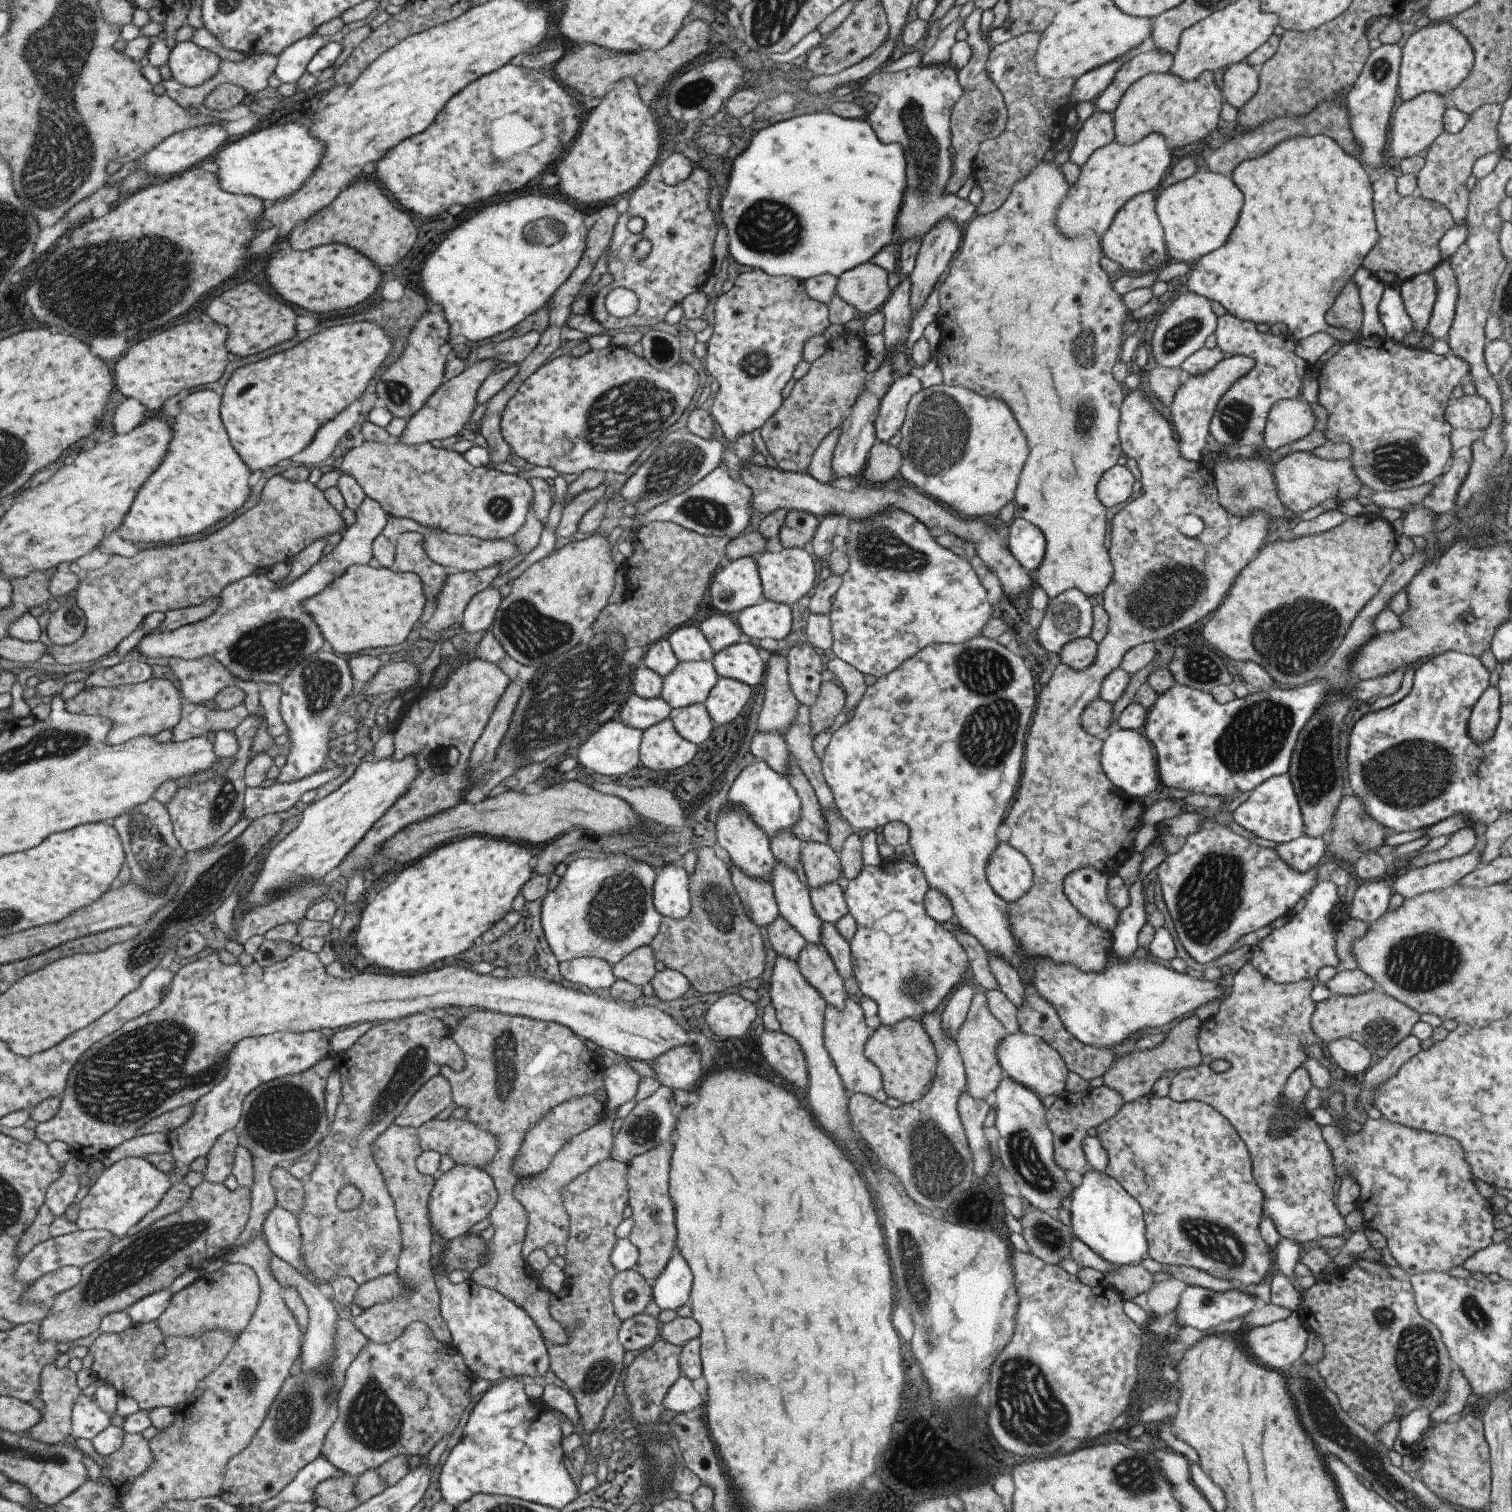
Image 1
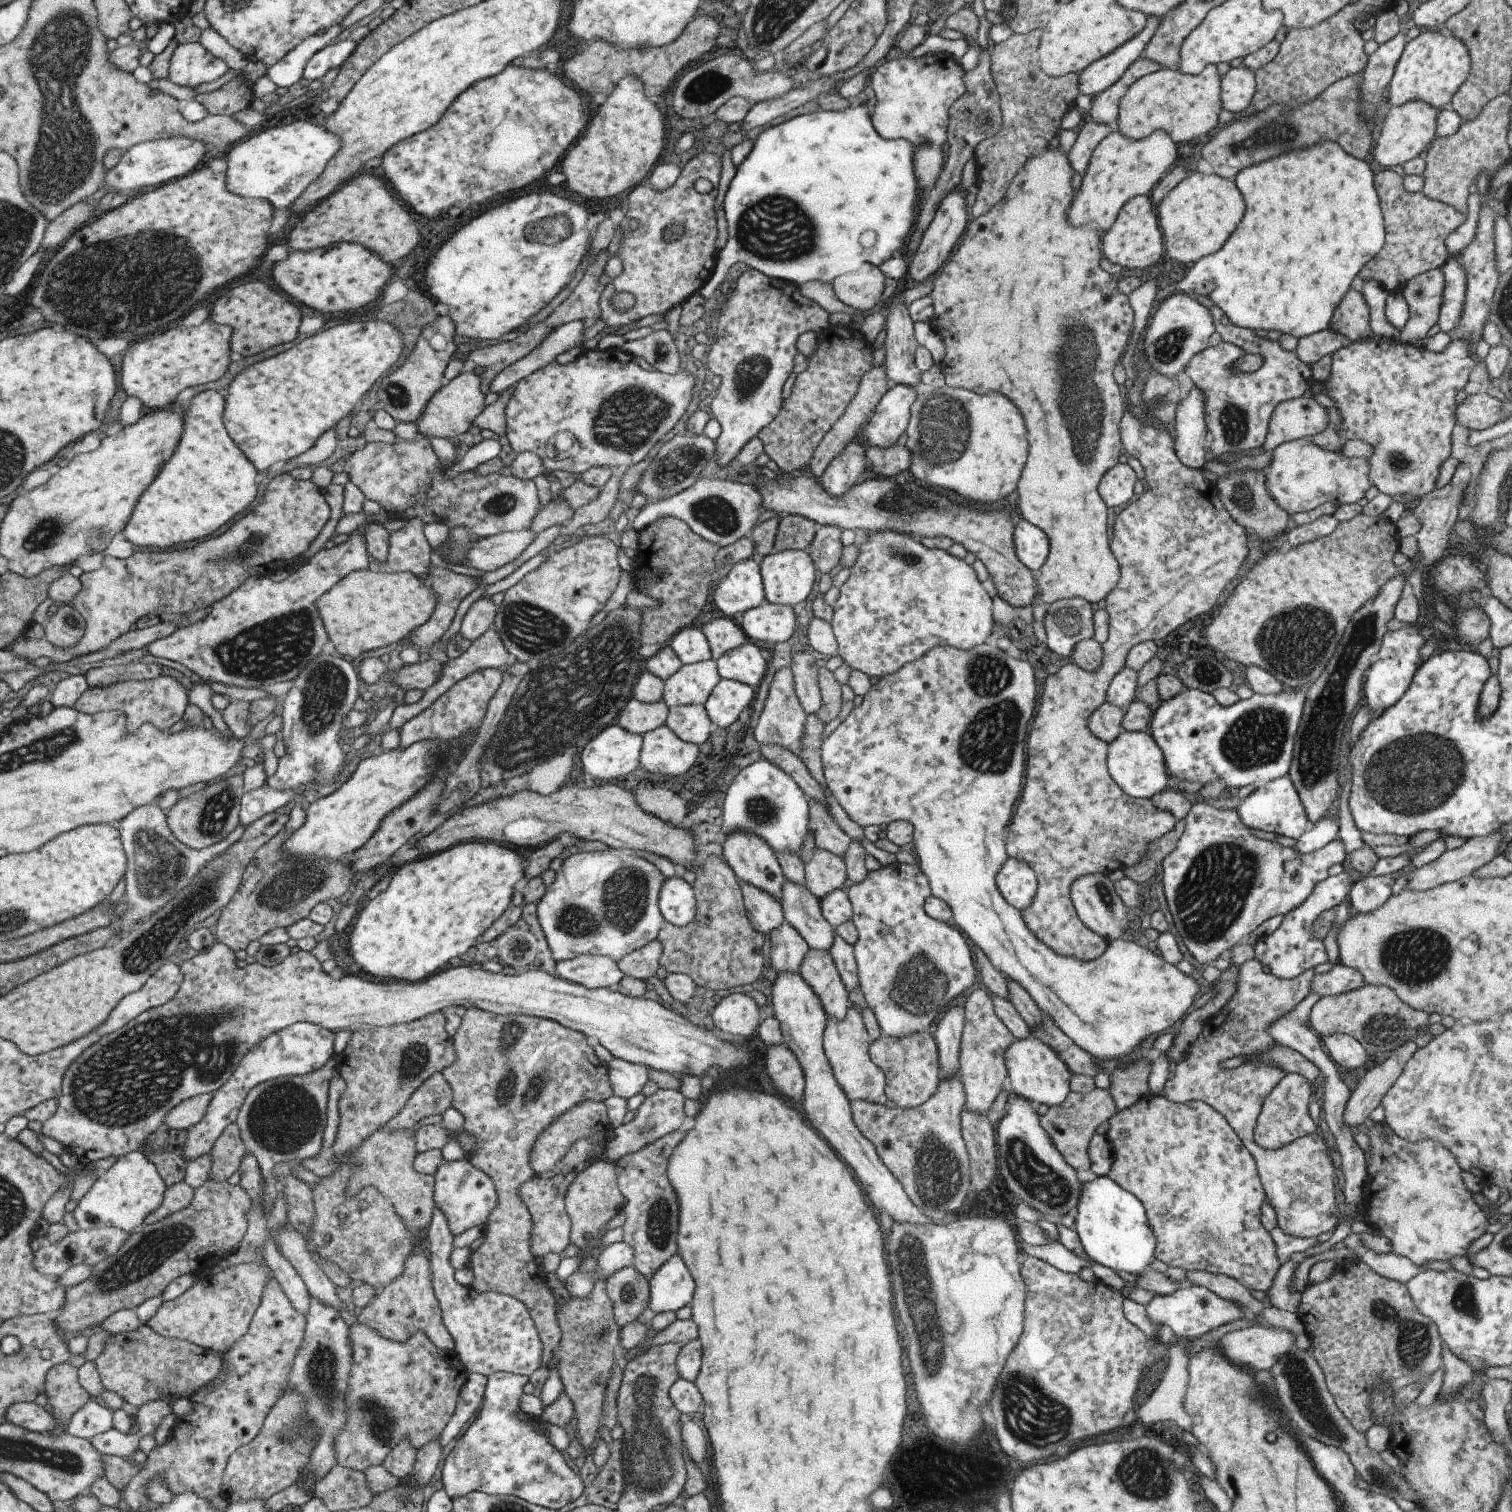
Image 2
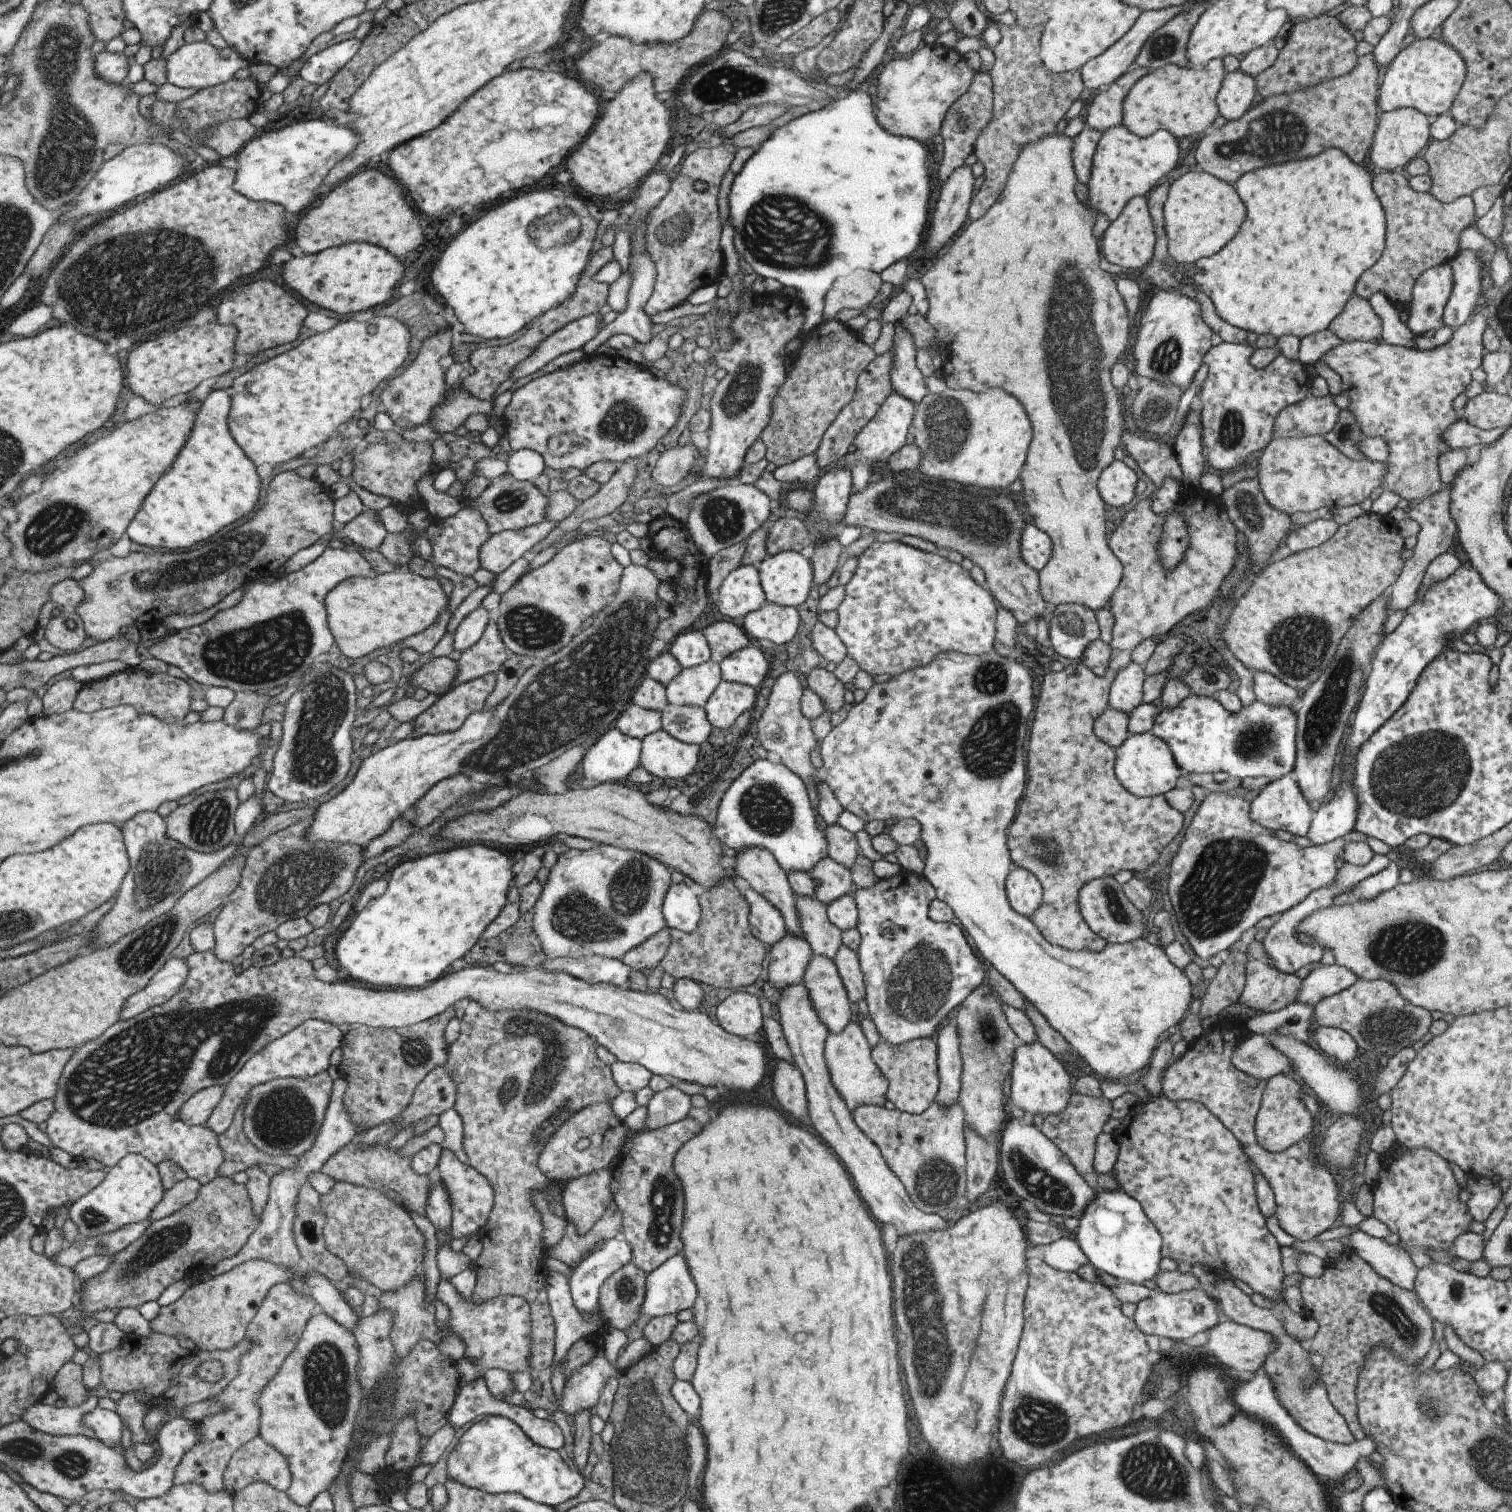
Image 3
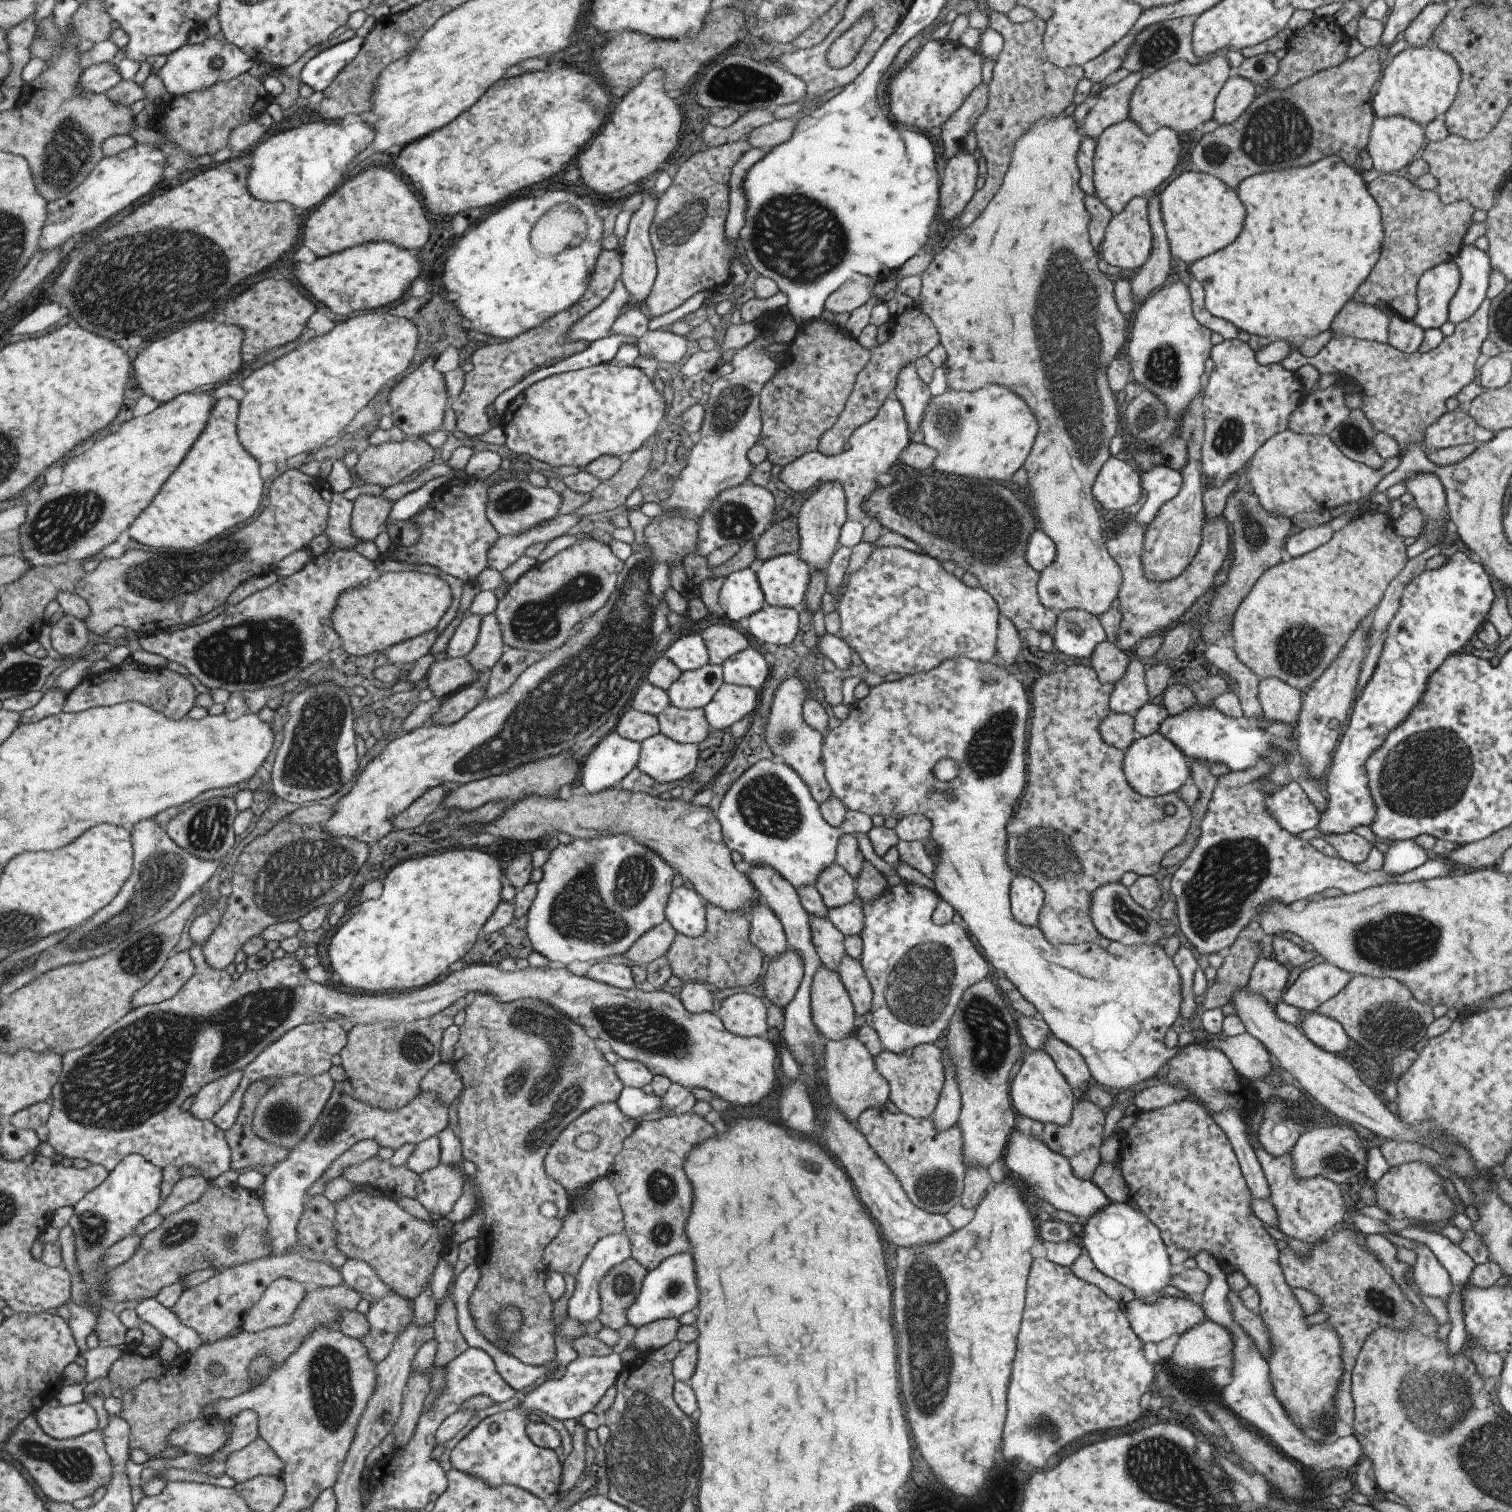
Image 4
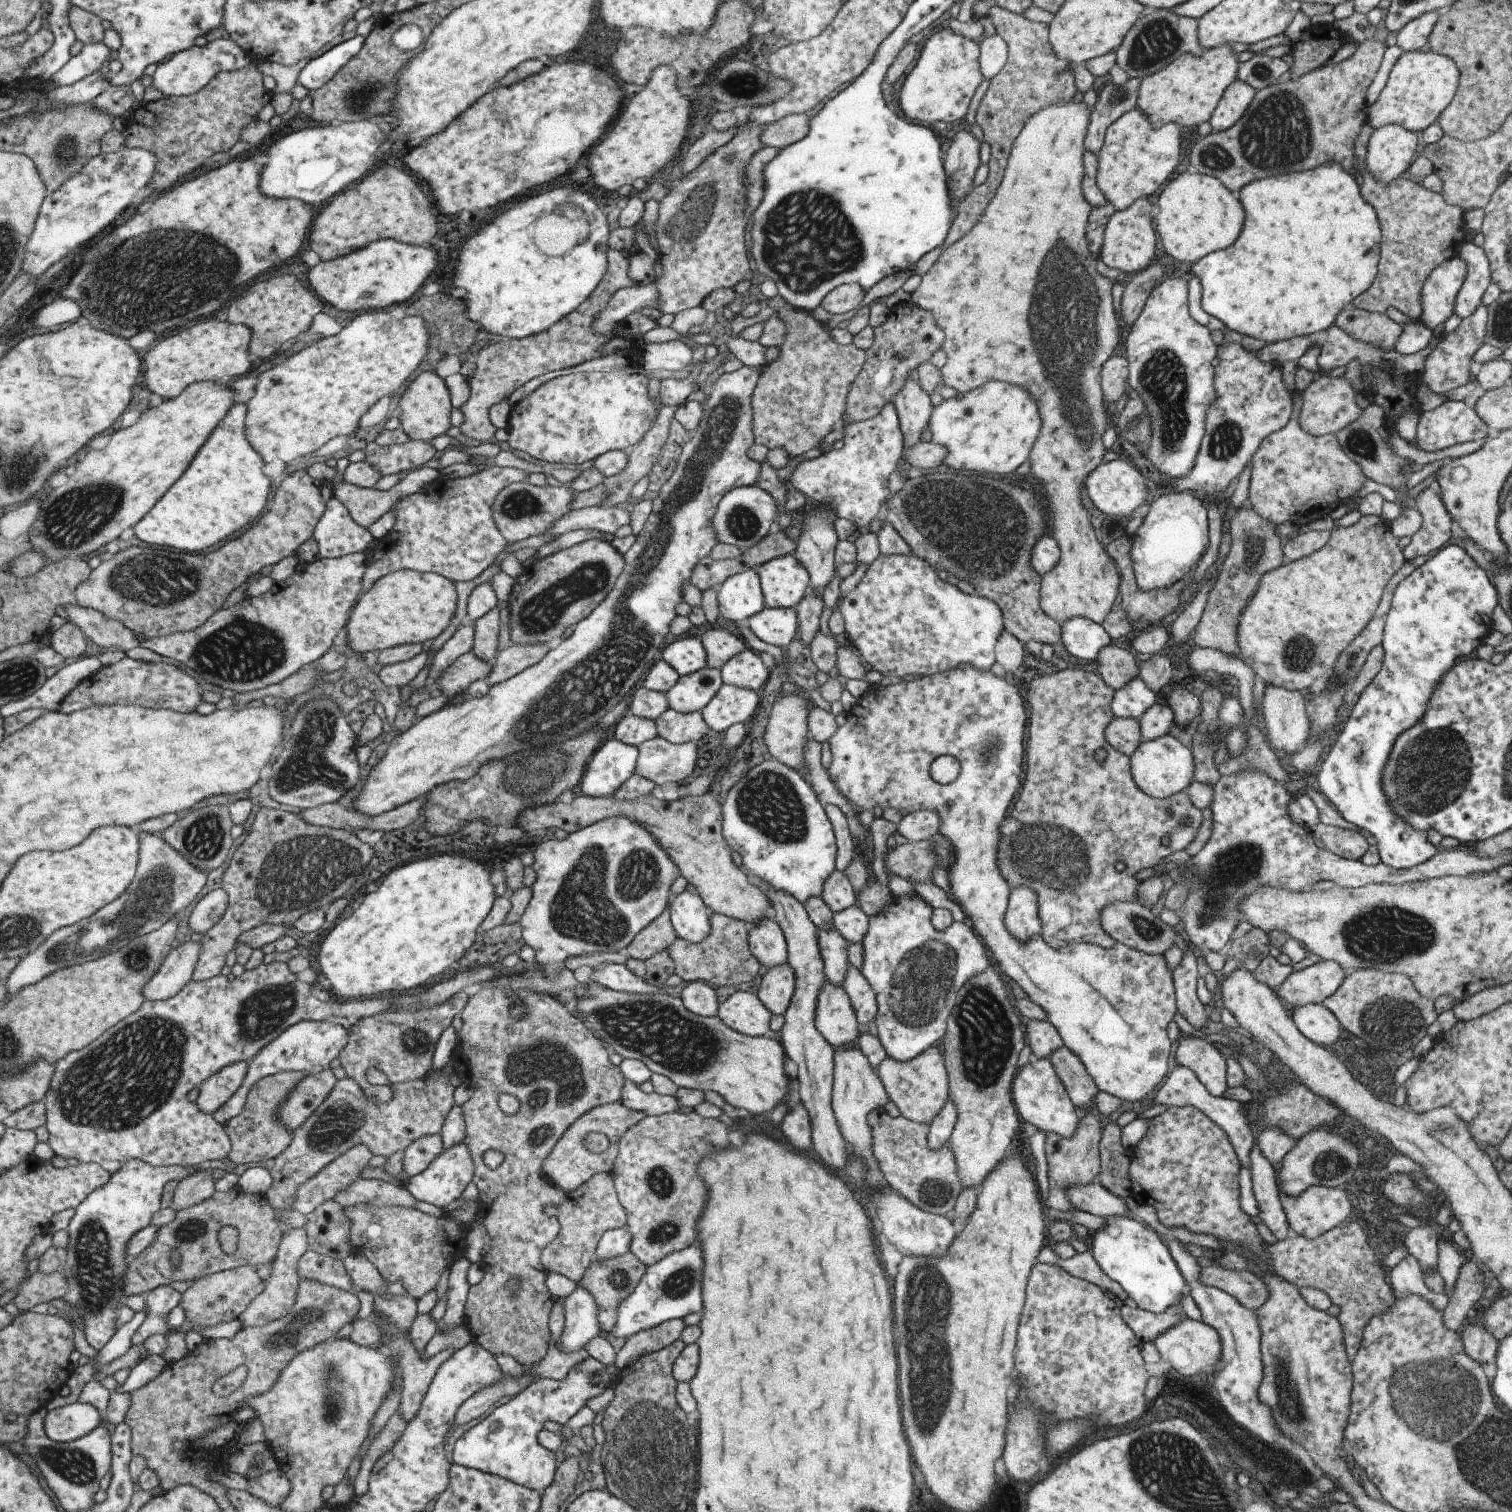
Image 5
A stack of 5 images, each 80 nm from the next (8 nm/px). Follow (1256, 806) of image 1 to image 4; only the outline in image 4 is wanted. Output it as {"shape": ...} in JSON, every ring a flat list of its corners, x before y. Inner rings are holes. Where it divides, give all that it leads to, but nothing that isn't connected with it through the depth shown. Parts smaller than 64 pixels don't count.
{"shape":[[1289,782,1283,788,1269,794,1265,800,1269,814,1290,834,1310,830,1318,825,1318,813,1307,799,1298,782]]}

